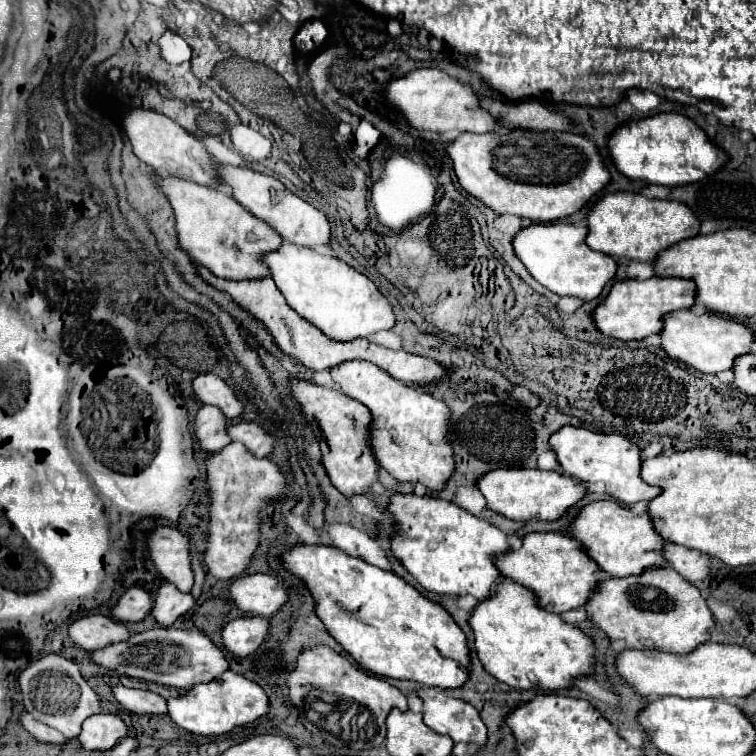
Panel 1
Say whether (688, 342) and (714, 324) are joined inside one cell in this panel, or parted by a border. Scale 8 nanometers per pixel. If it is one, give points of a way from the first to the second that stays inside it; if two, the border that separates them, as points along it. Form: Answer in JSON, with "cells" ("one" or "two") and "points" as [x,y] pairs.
{"cells":"one","points":[[702,329]]}

